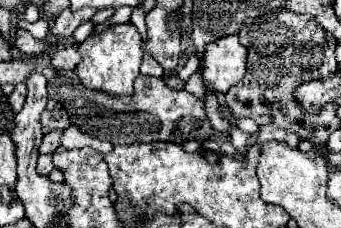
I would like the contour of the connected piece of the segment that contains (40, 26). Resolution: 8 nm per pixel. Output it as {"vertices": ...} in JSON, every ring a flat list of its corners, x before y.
{"vertices":[[43,16,43,18,39,18,39,20,37,20,37,22,33,22,33,24,19,20,19,26,21,26,21,28,25,28,25,30,29,30,35,38,45,38,45,36,49,34,49,20,47,20,45,16]]}

